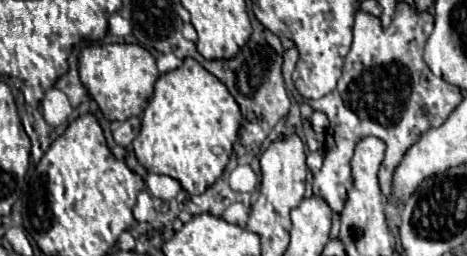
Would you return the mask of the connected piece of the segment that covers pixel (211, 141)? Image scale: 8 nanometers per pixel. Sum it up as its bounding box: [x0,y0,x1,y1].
[134,58,242,194]

